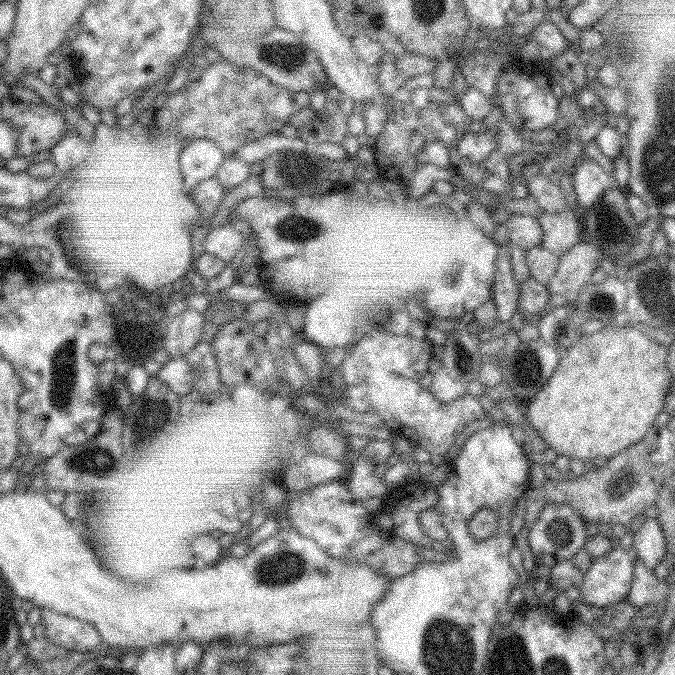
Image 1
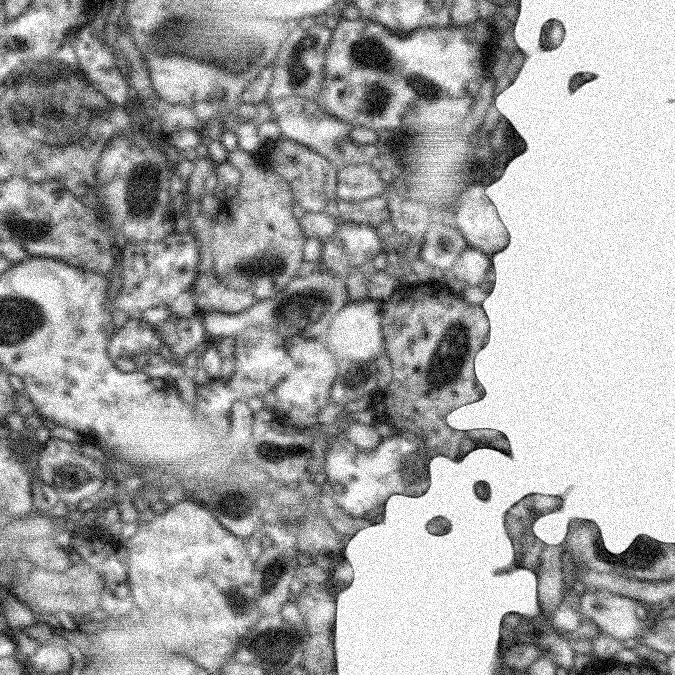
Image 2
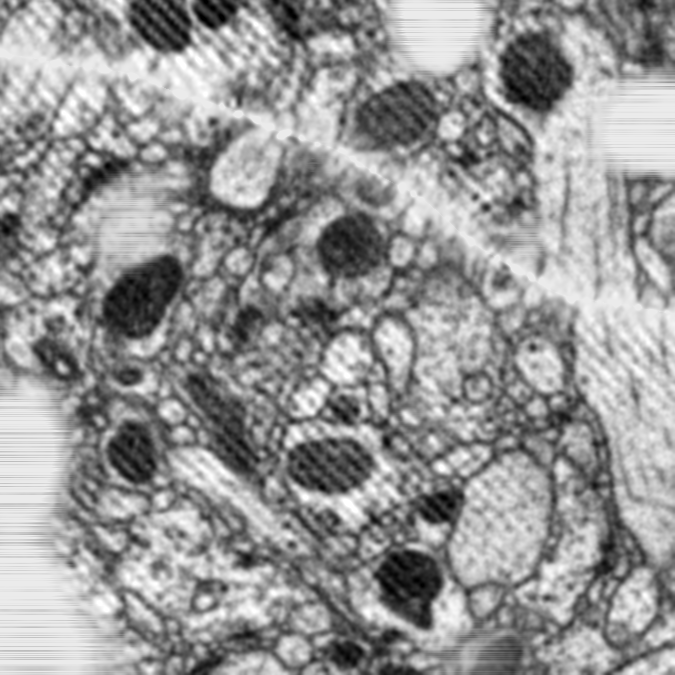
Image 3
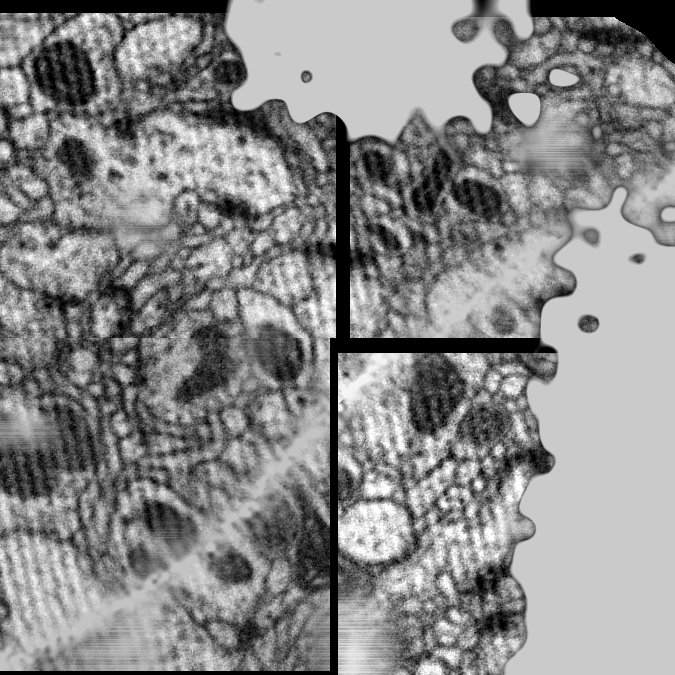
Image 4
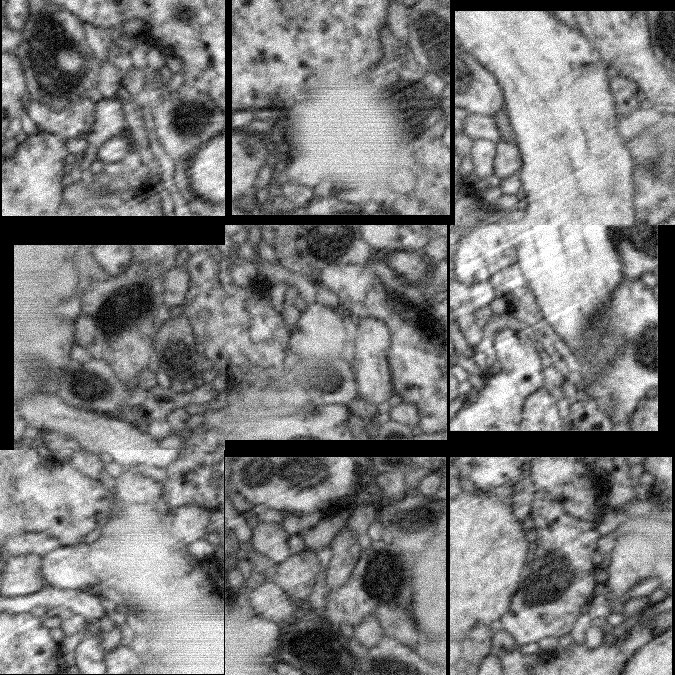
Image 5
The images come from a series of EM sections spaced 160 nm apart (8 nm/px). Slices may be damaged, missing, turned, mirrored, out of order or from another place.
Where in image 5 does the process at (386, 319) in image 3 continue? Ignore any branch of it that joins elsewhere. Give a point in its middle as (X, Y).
(373, 375)

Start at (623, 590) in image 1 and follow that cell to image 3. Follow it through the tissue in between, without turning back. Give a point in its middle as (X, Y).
(635, 604)

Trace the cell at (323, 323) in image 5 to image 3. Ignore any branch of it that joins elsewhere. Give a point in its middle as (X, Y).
(347, 356)

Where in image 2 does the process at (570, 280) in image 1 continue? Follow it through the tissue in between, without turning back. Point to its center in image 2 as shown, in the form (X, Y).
(319, 608)

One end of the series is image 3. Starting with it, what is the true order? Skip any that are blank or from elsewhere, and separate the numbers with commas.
3, 5, 1, 2, 4

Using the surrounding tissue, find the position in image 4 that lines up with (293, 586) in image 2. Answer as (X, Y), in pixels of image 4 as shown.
(474, 148)

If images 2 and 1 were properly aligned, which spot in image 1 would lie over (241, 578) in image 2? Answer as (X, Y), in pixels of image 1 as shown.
(595, 335)

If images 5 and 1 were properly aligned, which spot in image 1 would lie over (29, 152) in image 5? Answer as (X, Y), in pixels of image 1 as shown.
(85, 84)

